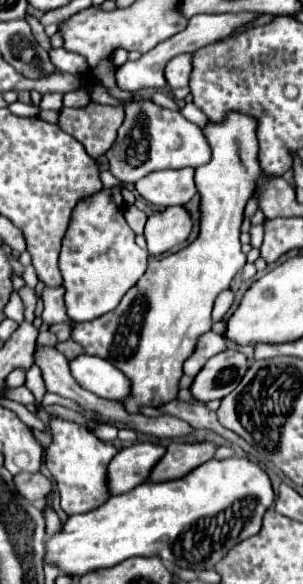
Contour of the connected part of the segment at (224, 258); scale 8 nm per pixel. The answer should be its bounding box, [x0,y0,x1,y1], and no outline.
[73,113,261,413]

